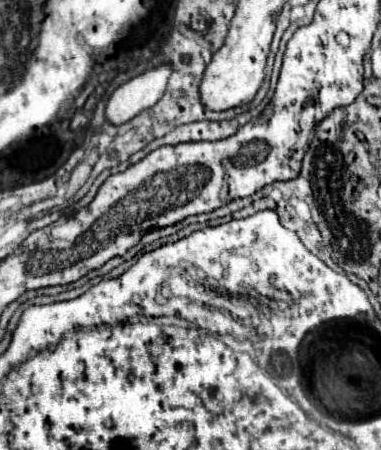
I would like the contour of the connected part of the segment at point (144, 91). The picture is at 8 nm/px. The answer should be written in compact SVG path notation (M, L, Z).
M162 65L118 87L106 105L108 121L120 125L136 117L140 111L152 107L162 97L170 71L170 65Z

